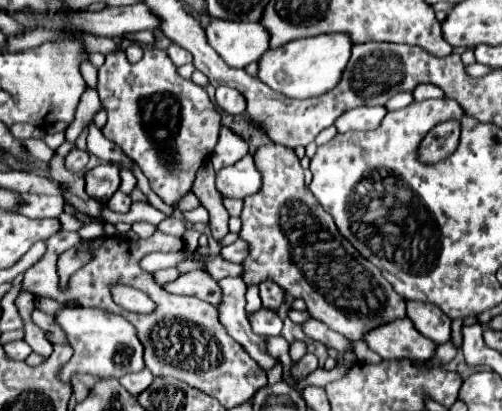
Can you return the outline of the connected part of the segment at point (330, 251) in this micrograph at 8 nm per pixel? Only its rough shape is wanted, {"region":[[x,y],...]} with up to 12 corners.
{"region":[[291,148],[253,154],[243,282],[361,340],[405,300],[341,236]]}

